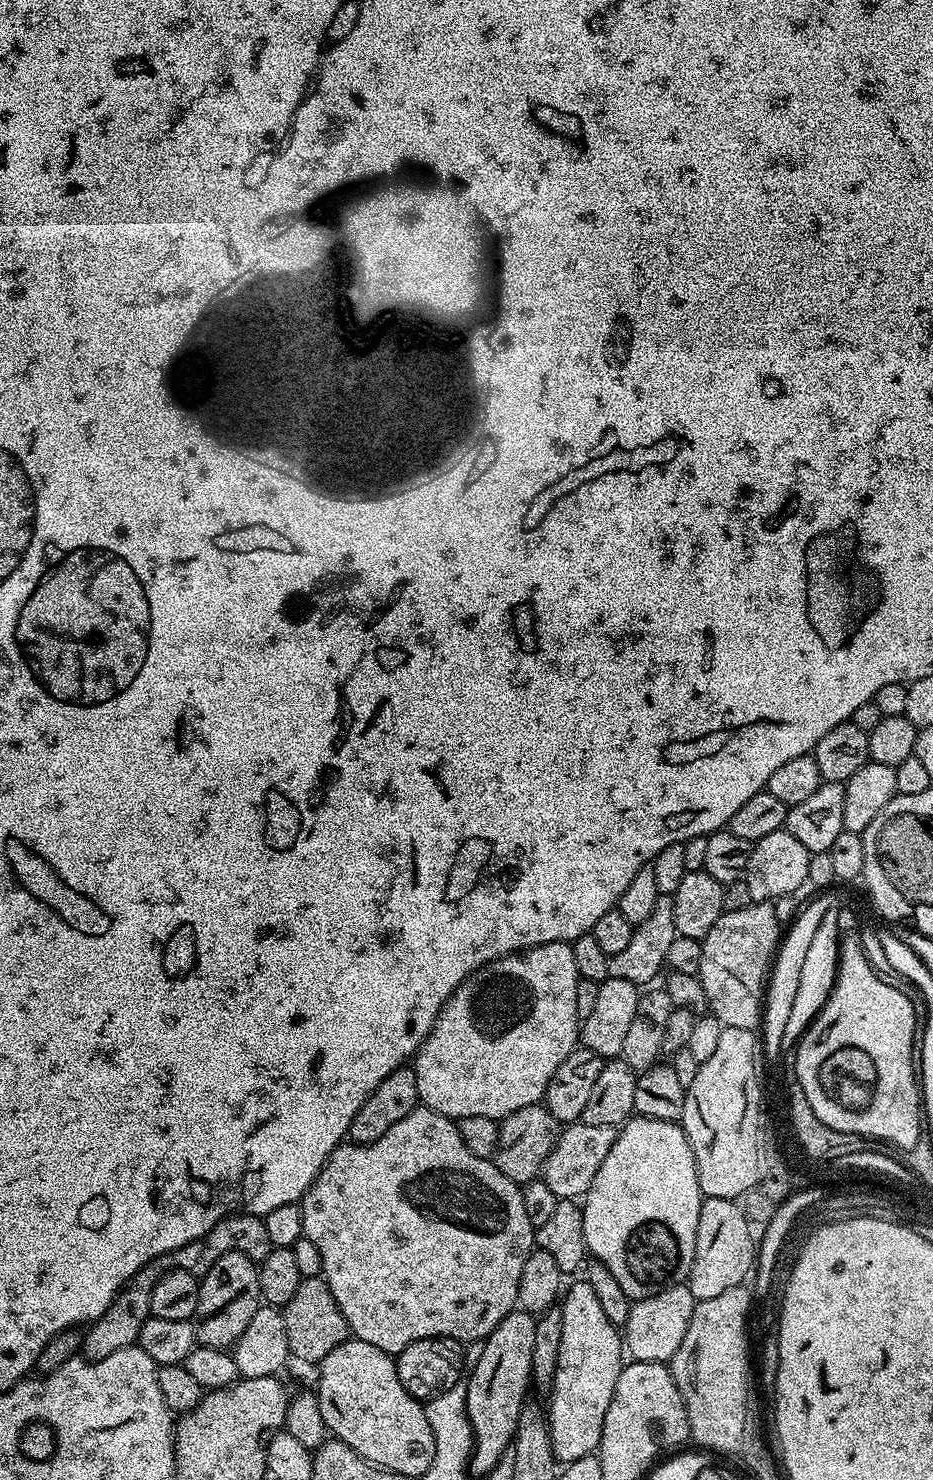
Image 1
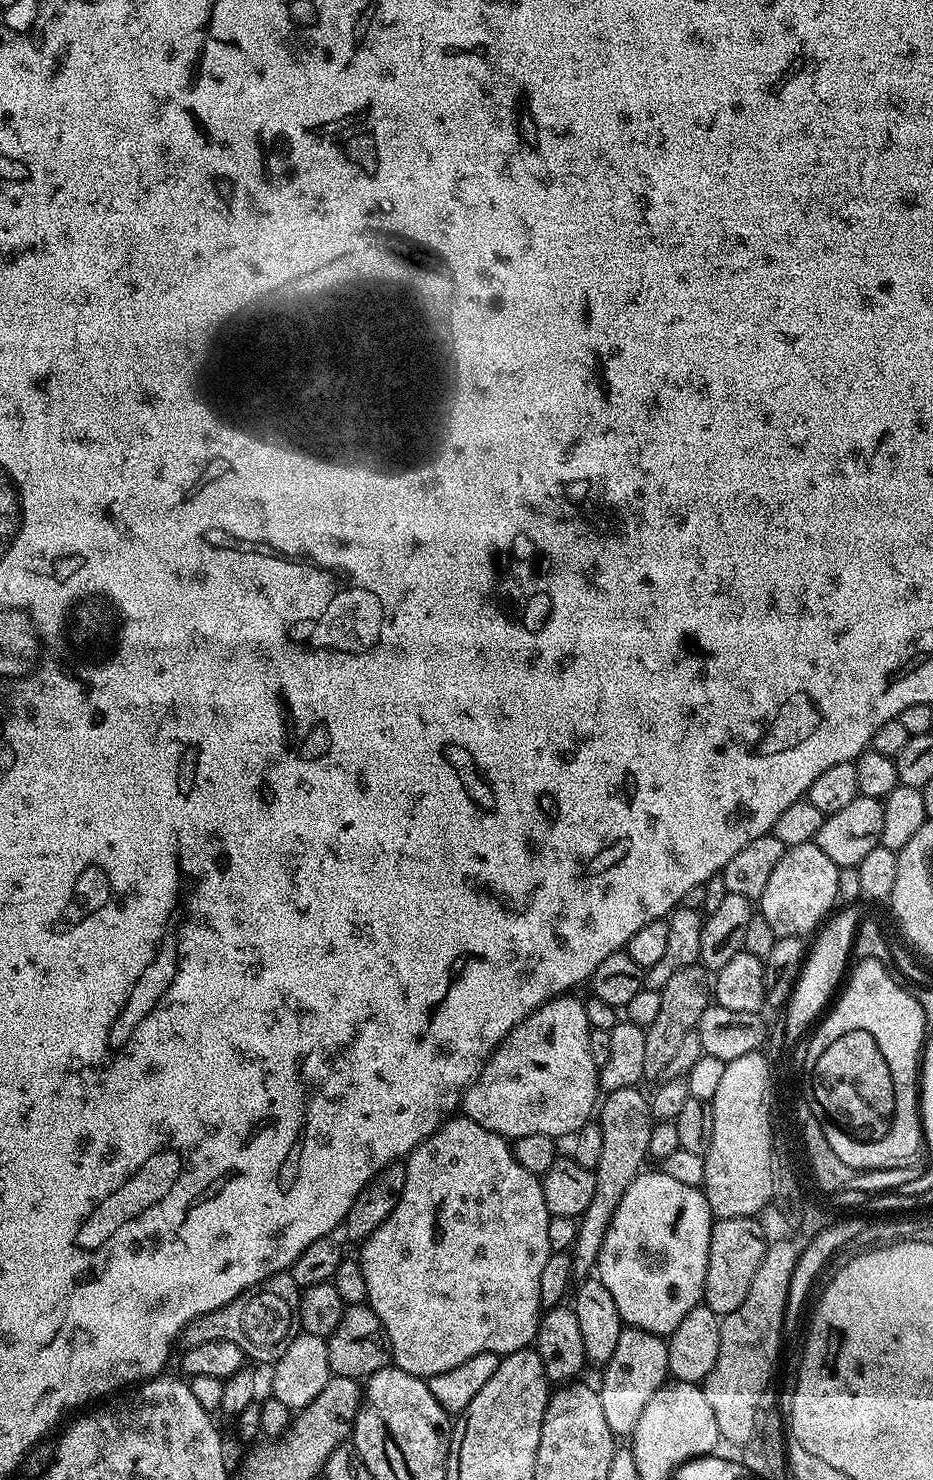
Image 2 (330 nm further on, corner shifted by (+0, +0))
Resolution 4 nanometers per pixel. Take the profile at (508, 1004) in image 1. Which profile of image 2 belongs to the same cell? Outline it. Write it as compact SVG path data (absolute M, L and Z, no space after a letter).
M565 994L547 1000L521 1024L514 1026L514 1030L510 1030L508 1037L484 1061L484 1069L479 1076L464 1089L463 1115L512 1142L526 1134L546 1134L553 1138L570 1134L593 1119L602 1089L596 1063L594 1058L590 1058L590 1034L584 1000L575 1000L574 997Z

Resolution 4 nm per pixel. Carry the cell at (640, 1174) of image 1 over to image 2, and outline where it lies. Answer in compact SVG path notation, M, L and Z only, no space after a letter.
M663 1170L648 1171L641 1171L634 1182L630 1182L626 1194L622 1194L622 1202L618 1202L618 1210L614 1210L610 1230L606 1230L595 1271L602 1286L610 1290L614 1306L618 1306L618 1314L625 1325L667 1337L676 1329L678 1322L682 1322L682 1318L703 1301L714 1217L700 1188L685 1186Z

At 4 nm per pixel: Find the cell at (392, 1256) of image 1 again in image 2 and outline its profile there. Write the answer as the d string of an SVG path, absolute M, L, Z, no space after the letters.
M463 1114L445 1120L433 1136L425 1138L408 1155L404 1169L406 1186L402 1190L402 1198L398 1198L398 1206L394 1206L390 1218L386 1218L386 1222L382 1222L382 1226L378 1226L378 1230L374 1230L370 1238L363 1241L361 1248L364 1249L358 1253L362 1274L366 1274L366 1303L374 1310L374 1314L378 1314L380 1325L388 1335L391 1363L406 1374L427 1378L443 1374L446 1370L454 1370L454 1366L462 1366L462 1362L466 1362L466 1358L474 1358L474 1354L496 1352L503 1358L509 1352L529 1347L536 1339L542 1315L538 1285L542 1283L542 1270L553 1254L548 1225L550 1217L541 1177L532 1176L526 1166L517 1162L513 1145L505 1137L478 1126L478 1122Z

